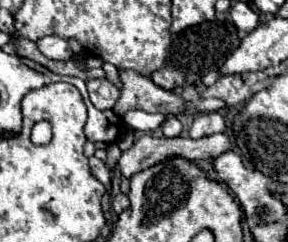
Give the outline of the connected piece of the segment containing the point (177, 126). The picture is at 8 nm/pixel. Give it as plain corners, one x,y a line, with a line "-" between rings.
169,115
165,121
163,121
163,125
161,125
161,131
165,133
165,137
179,137
179,133
181,133
181,123
173,117
173,115

